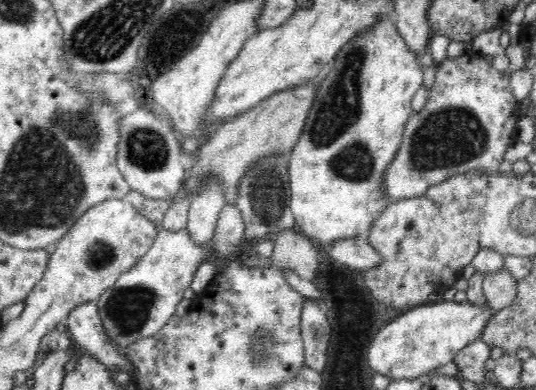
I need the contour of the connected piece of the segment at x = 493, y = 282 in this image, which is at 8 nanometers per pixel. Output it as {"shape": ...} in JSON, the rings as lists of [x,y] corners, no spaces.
{"shape":[[[506,269],[485,274],[483,277],[483,292],[487,303],[495,312],[501,308],[508,307],[517,294],[517,282]]]}

